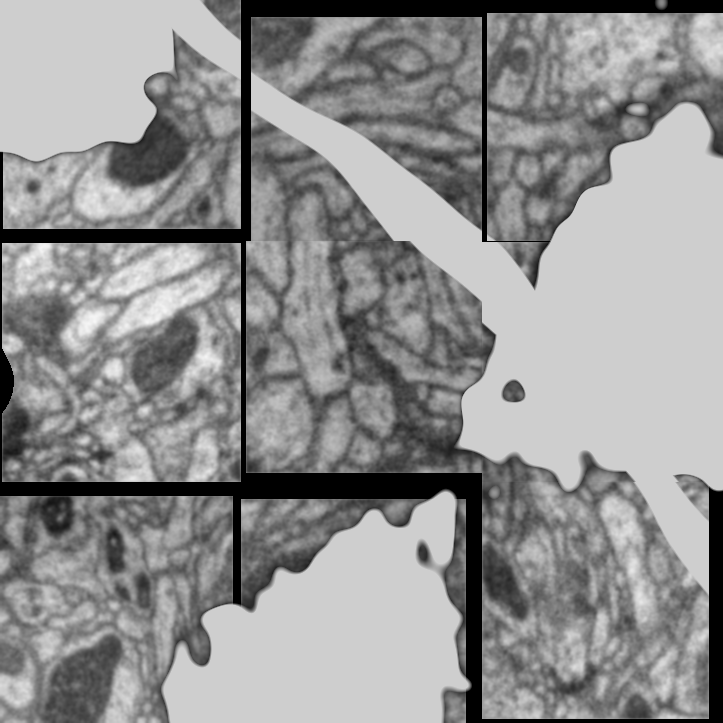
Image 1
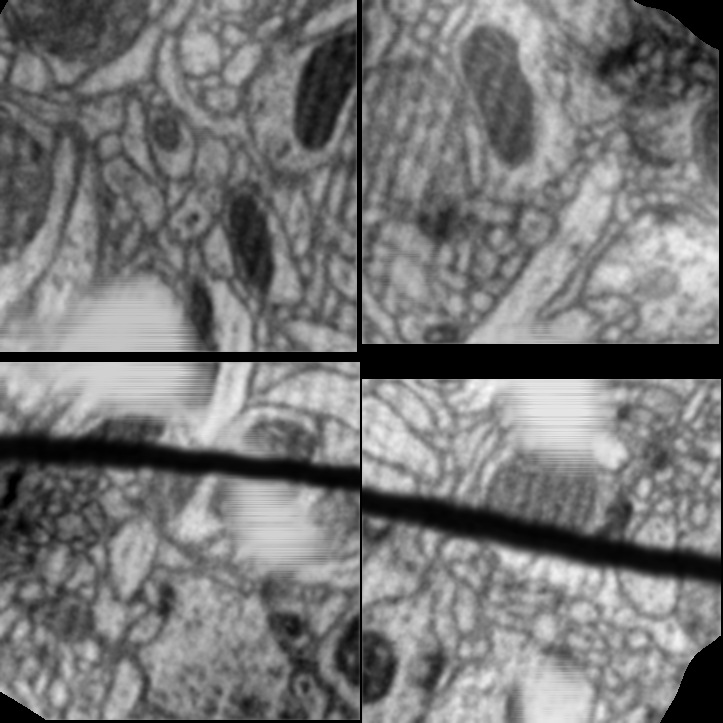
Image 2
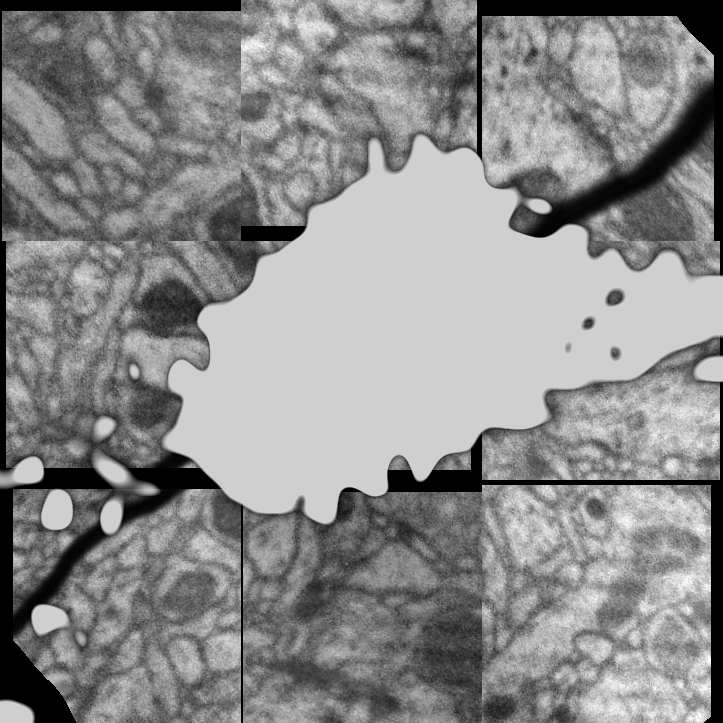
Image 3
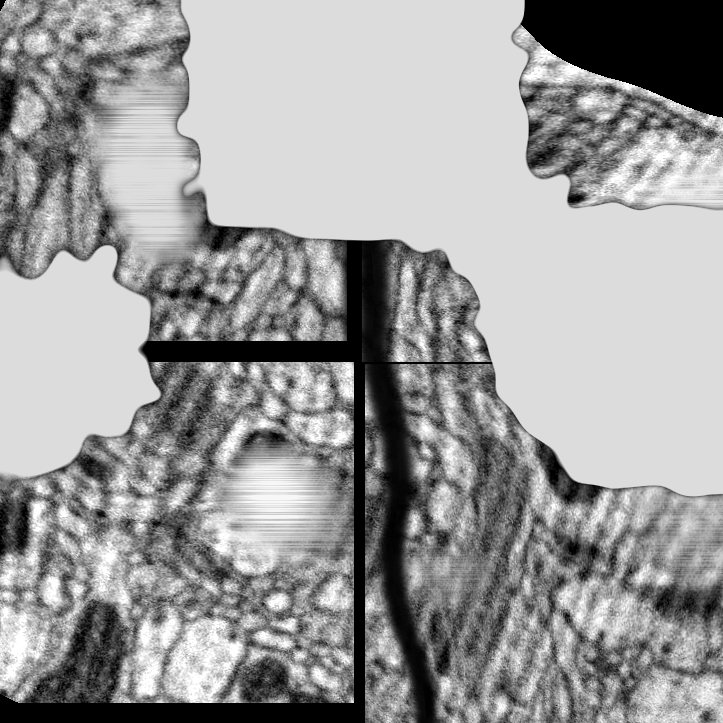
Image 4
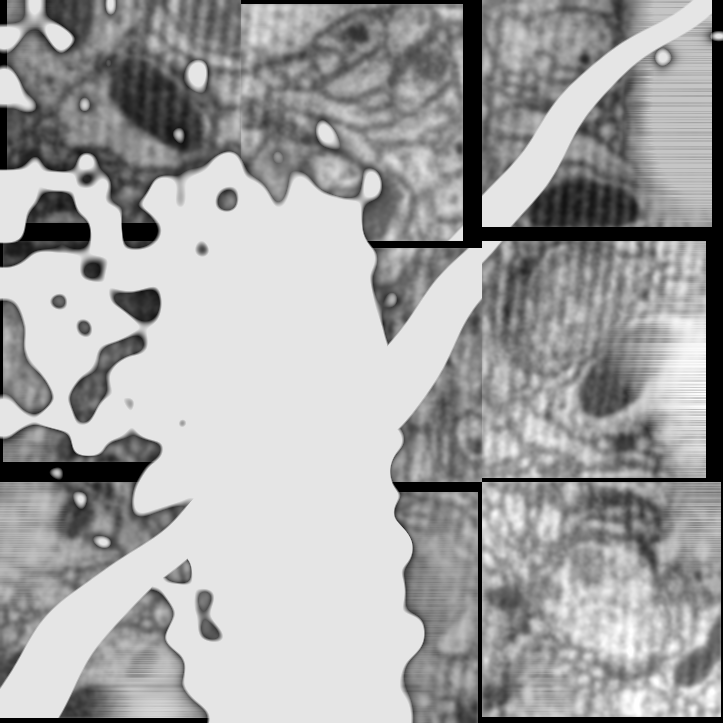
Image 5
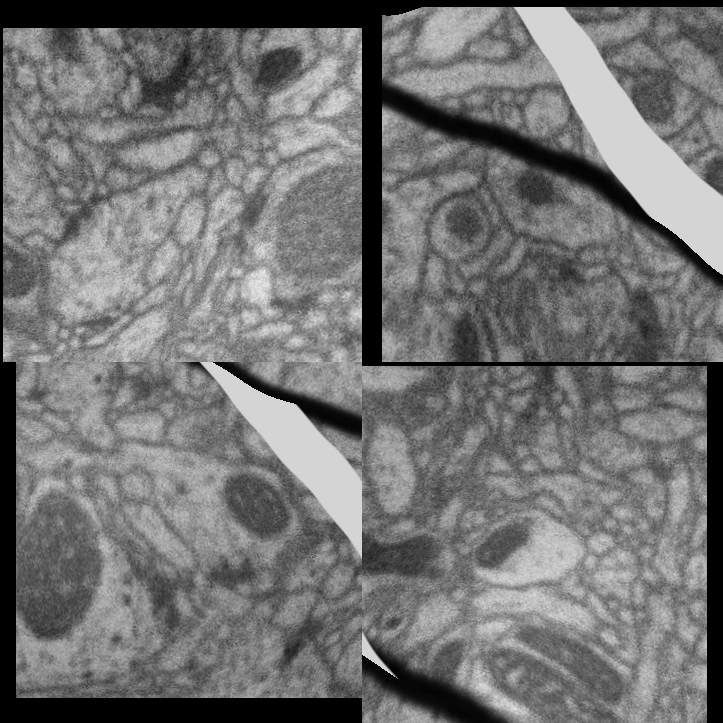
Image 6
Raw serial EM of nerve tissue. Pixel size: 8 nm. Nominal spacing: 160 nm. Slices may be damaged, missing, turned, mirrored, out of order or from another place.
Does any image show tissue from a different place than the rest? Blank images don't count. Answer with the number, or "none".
none

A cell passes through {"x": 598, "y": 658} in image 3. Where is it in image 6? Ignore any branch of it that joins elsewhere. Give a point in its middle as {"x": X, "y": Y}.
{"x": 450, "y": 350}

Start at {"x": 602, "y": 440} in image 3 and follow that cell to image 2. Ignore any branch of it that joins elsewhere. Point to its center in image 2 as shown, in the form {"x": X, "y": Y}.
{"x": 688, "y": 274}

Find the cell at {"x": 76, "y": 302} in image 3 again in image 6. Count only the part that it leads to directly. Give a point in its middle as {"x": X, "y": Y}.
{"x": 612, "y": 580}

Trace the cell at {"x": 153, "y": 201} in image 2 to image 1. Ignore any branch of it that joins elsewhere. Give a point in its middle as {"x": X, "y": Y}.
{"x": 441, "y": 28}

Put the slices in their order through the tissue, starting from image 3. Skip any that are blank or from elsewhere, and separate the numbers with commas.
3, 6, 2, 5, 1, 4

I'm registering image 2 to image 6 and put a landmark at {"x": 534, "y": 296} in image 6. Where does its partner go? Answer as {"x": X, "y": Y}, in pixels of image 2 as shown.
{"x": 411, "y": 109}

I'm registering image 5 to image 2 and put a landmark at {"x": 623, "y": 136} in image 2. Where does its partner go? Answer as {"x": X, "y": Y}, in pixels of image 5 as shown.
{"x": 673, "y": 469}

